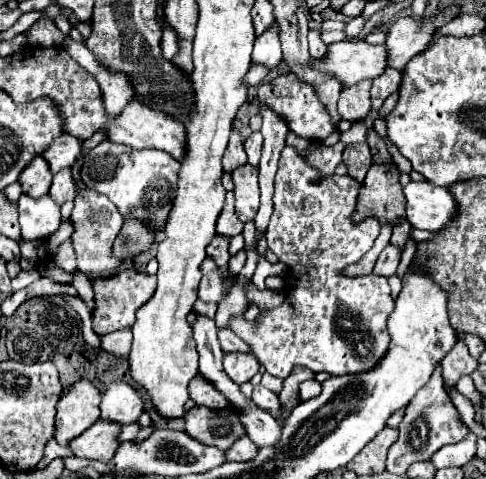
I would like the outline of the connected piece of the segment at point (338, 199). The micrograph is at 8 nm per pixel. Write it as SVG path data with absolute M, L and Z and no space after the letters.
M287 146L281 154L279 170L275 176L275 210L265 238L269 250L279 258L279 262L289 268L295 288L285 292L285 302L281 308L267 310L261 320L247 322L244 316L231 318L231 330L253 348L265 370L277 378L287 378L295 366L327 372L331 376L361 374L373 370L387 354L391 342L387 332L387 318L395 308L389 282L385 278L377 278L375 274L359 278L341 276L341 270L345 266L359 262L359 258L373 246L381 230L377 220L361 224L351 222L359 188L361 184L351 176L321 176L291 146Z

